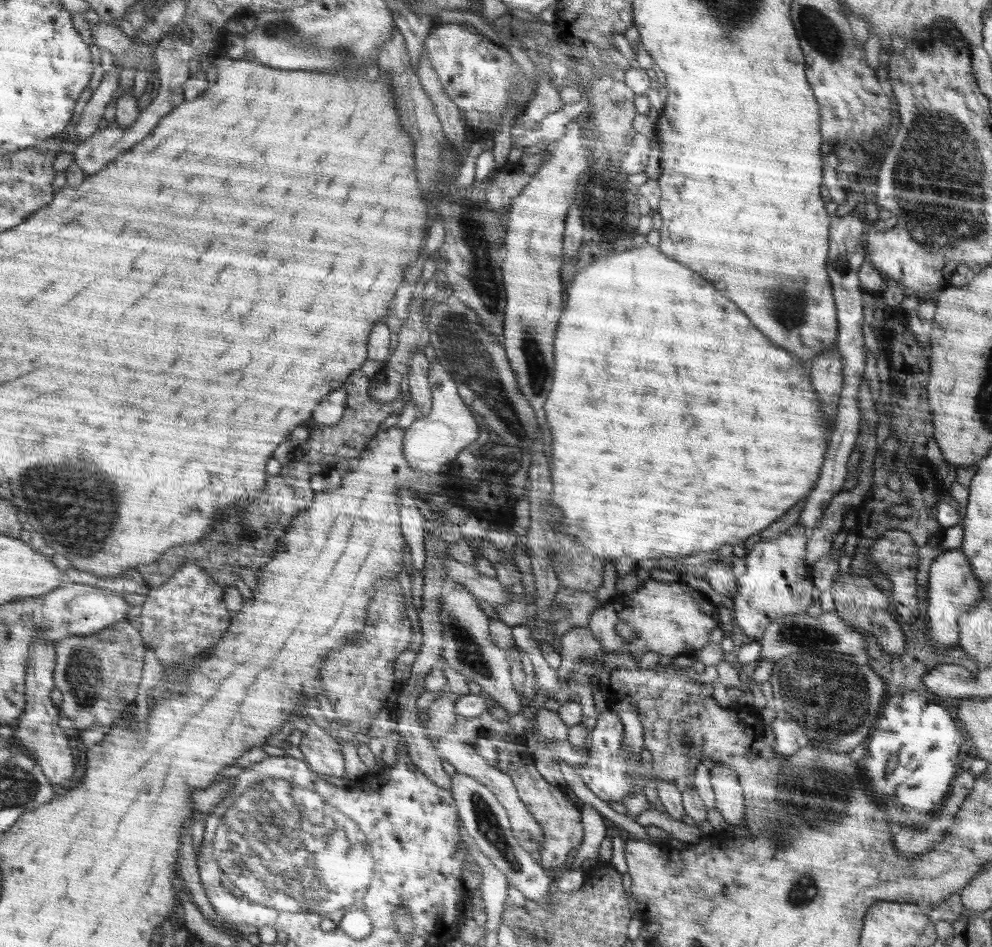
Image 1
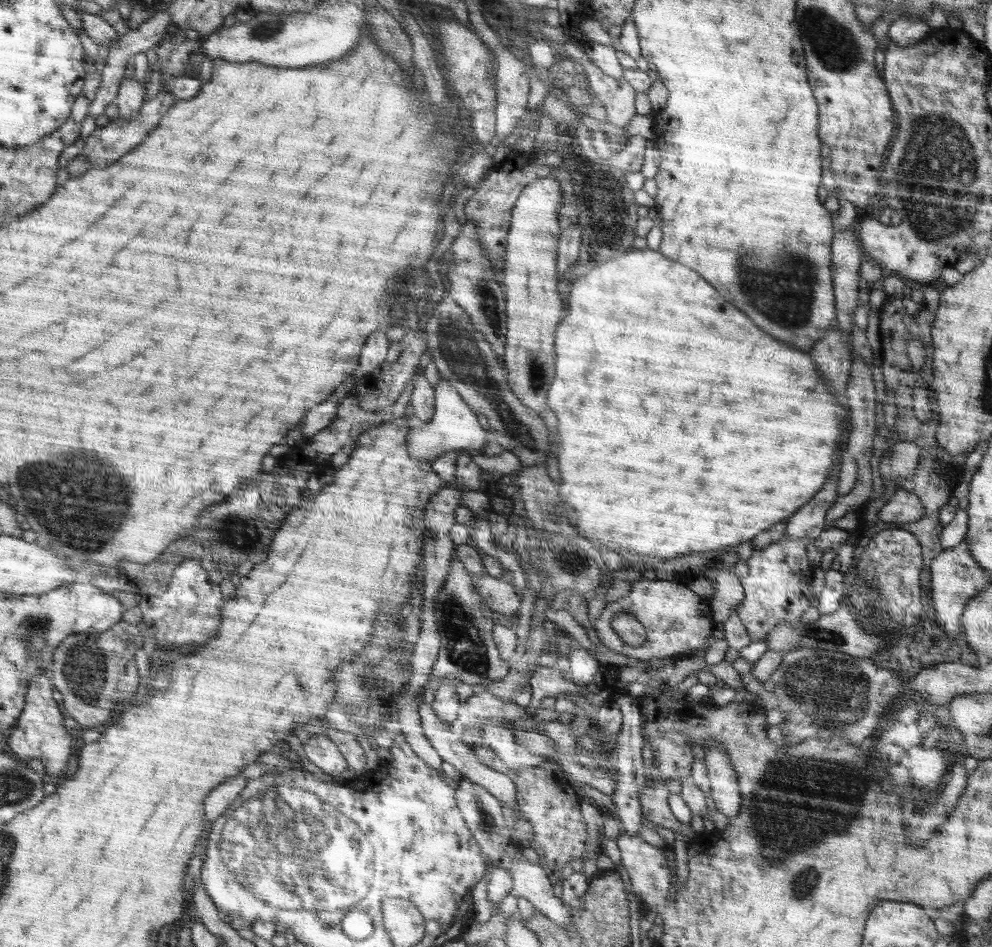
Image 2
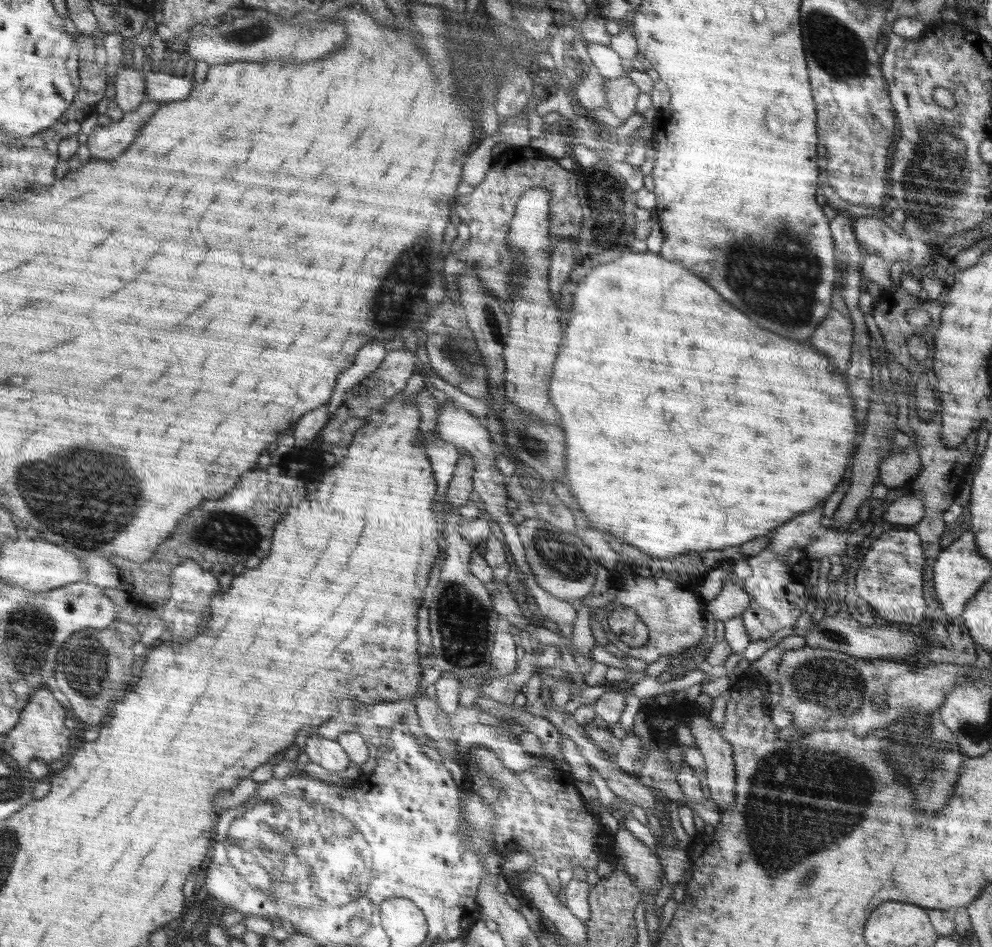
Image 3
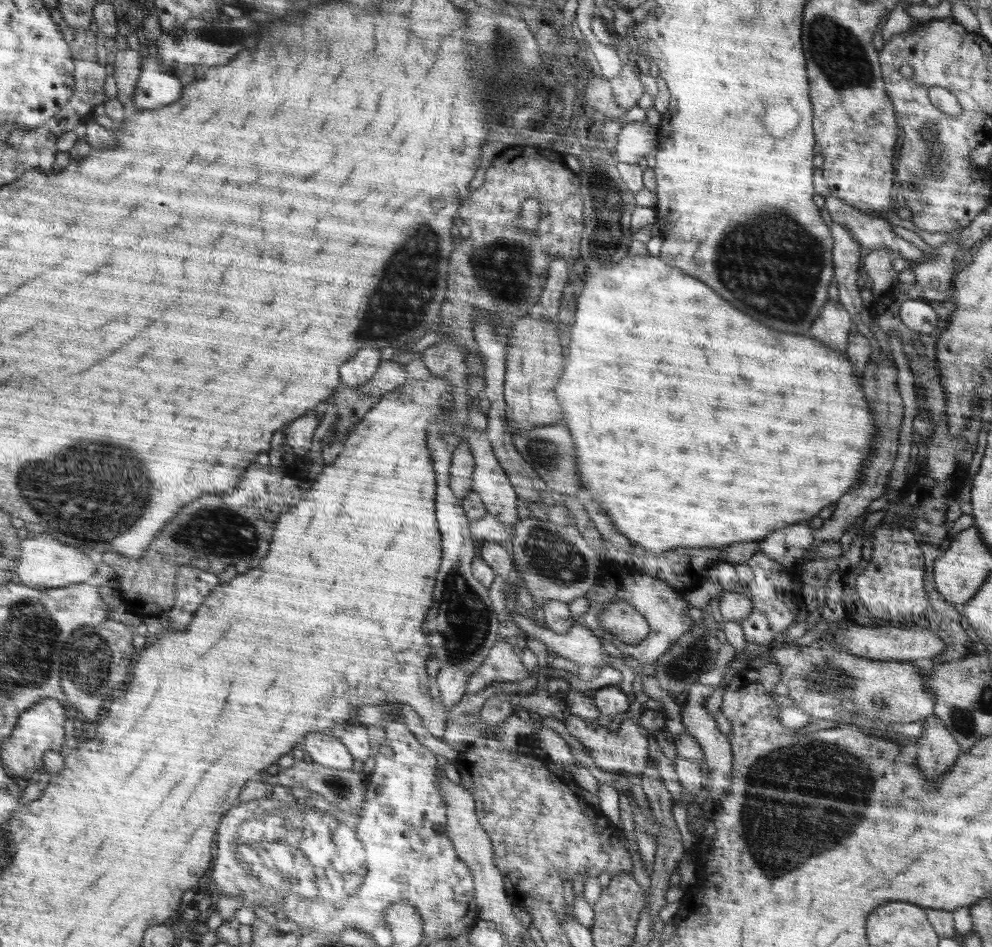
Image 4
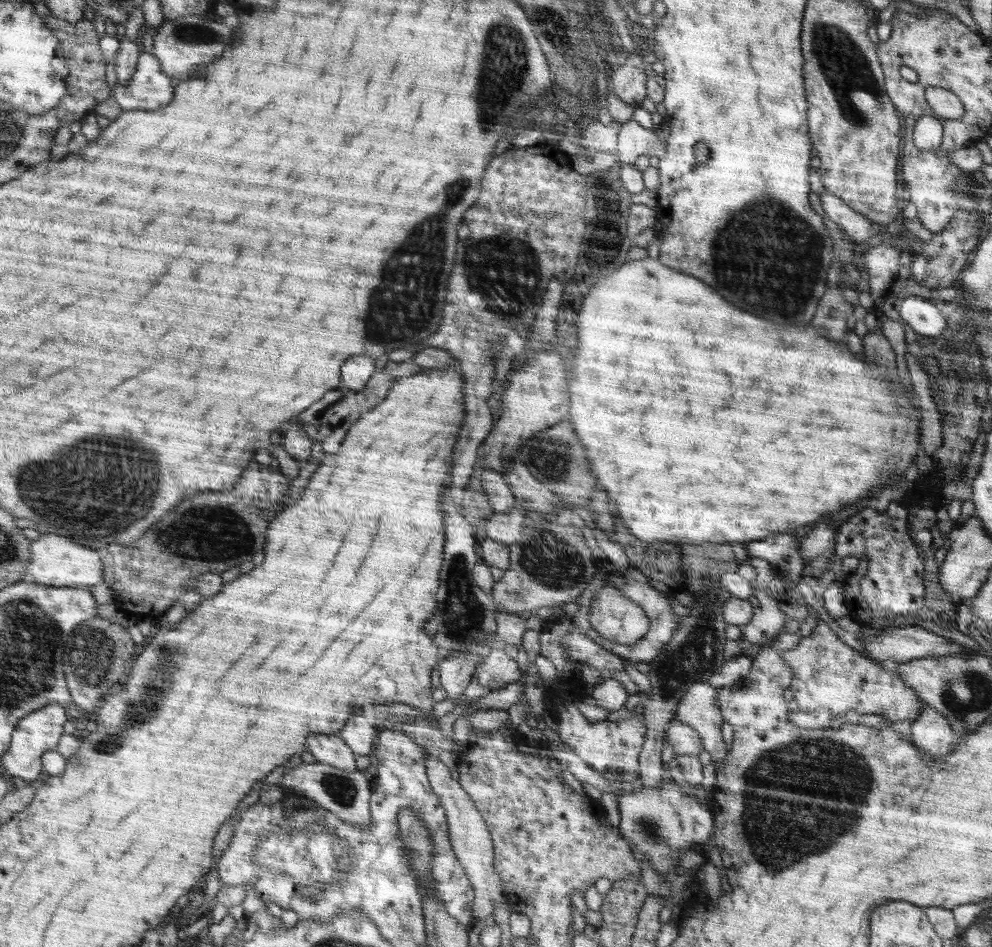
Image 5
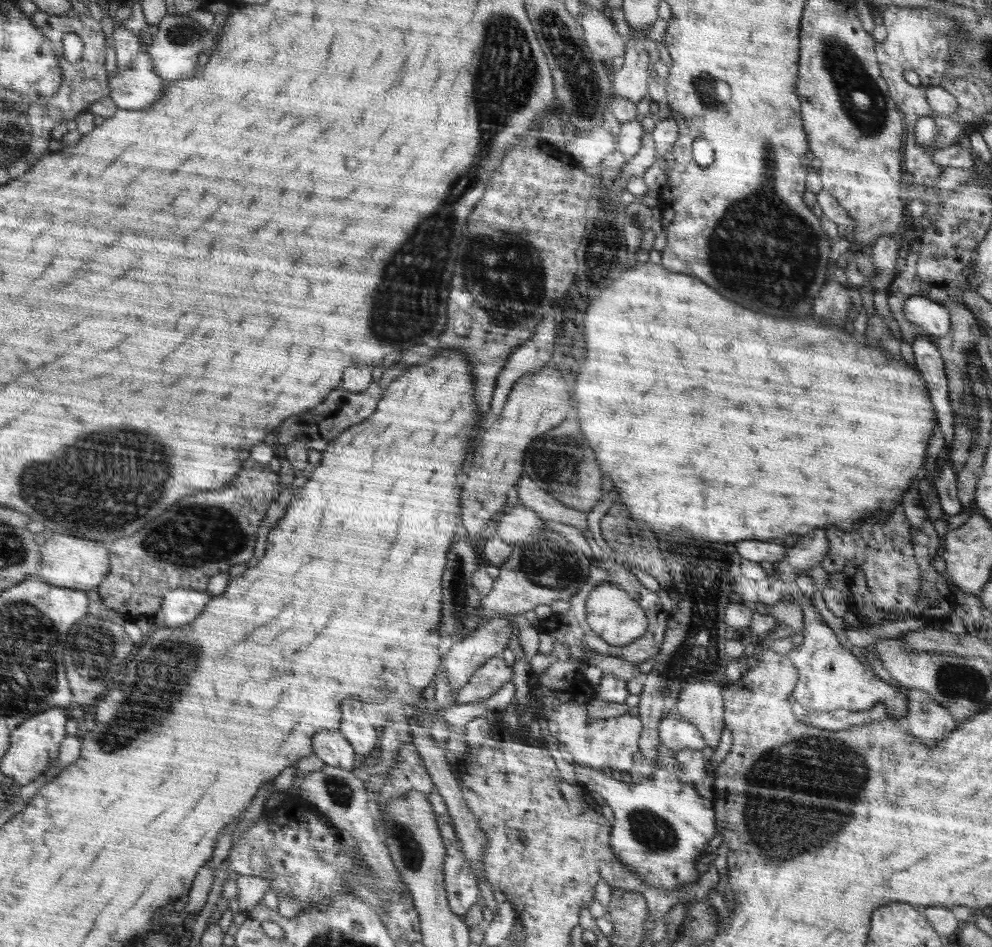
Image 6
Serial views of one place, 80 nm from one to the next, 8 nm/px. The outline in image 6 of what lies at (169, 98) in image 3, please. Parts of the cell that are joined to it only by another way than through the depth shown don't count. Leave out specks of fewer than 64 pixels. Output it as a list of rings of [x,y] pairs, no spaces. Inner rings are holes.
[[[144,48],[132,61],[131,67],[124,72],[117,70],[109,76],[110,98],[119,109],[147,109],[166,92],[169,82],[155,73],[150,55]]]

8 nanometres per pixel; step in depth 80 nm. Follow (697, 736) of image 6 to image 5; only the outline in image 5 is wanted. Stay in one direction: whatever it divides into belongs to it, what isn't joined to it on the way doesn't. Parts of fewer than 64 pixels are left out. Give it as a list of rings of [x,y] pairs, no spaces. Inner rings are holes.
[[[678,720],[666,726],[664,738],[676,756],[698,756],[703,751],[703,742],[697,730]]]

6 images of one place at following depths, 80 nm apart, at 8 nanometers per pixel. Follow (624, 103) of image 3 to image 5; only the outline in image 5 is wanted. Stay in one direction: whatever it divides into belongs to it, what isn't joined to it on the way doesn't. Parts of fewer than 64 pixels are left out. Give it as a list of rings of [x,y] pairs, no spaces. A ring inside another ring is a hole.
[[[637,50],[627,54],[622,66],[609,74],[610,89],[629,105],[640,104],[646,98],[646,74],[644,74],[644,53]]]

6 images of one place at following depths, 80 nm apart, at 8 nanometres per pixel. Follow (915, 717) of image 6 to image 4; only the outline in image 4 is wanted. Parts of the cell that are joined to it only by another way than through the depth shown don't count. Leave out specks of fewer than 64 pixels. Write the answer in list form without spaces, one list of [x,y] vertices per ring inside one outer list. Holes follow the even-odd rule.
[[[927,717],[921,727],[921,735],[914,738],[918,743],[916,760],[924,776],[936,780],[954,764],[960,746],[938,717]]]

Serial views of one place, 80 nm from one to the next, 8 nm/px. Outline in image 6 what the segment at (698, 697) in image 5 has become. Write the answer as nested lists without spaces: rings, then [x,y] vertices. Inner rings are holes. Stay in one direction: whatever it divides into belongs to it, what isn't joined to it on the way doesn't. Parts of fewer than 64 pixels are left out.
[[[694,681],[686,683],[678,693],[674,712],[691,722],[702,733],[707,746],[717,748],[725,728],[723,699],[724,687],[716,682]]]

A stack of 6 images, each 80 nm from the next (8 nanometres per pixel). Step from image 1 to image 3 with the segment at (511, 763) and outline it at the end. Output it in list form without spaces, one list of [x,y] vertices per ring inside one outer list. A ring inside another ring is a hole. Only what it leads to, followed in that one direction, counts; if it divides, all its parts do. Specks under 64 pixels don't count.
[[[476,746],[467,754],[476,769],[484,771],[492,781],[476,781],[473,774],[464,771],[464,781],[476,795],[491,806],[498,825],[494,826],[494,851],[507,858],[510,852],[530,852],[534,857],[532,869],[548,885],[552,895],[558,897],[560,882],[558,872],[562,868],[574,869],[582,866],[590,874],[596,870],[598,854],[594,852],[592,838],[600,832],[600,824],[594,822],[591,814],[586,814],[584,802],[572,784],[573,778],[564,770],[534,766],[522,772],[512,772],[498,759],[498,756],[484,746]],[[500,783],[506,791],[494,789]]]

